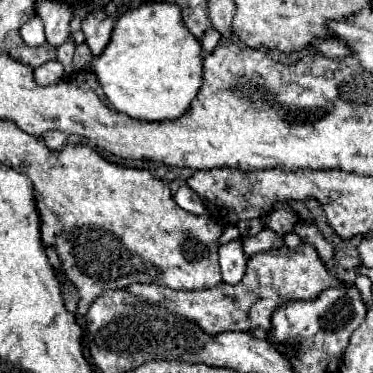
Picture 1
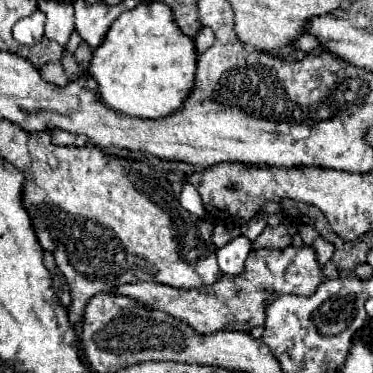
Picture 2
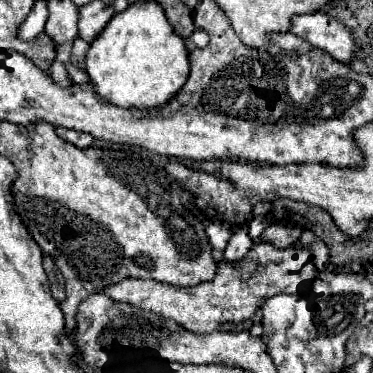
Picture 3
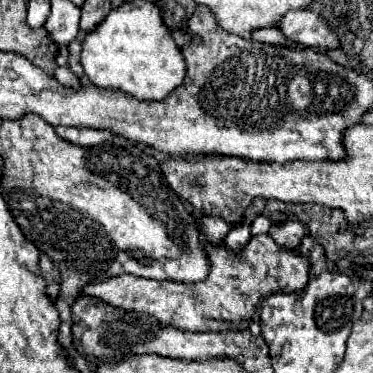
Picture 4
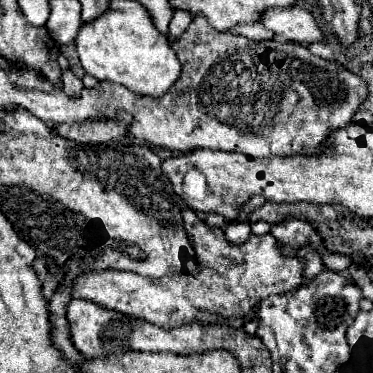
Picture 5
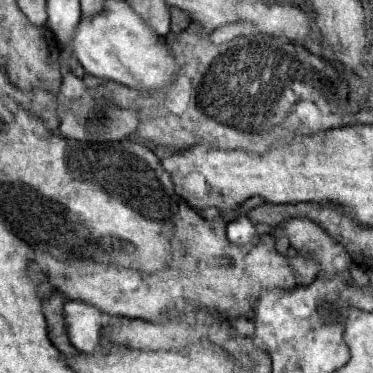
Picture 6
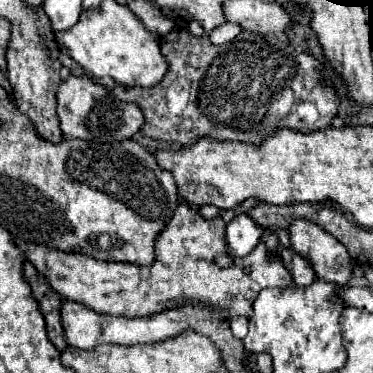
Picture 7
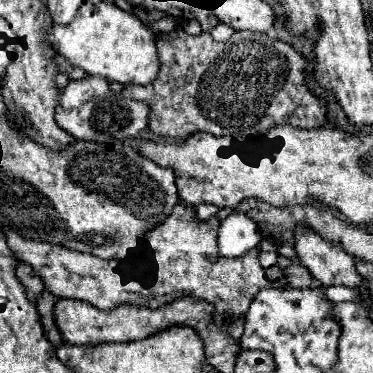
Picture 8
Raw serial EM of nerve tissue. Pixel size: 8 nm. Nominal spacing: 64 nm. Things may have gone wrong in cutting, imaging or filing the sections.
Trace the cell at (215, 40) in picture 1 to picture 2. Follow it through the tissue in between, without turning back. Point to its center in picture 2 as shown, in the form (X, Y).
(205, 39)

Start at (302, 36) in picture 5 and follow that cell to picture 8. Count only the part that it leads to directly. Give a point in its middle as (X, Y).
(247, 11)

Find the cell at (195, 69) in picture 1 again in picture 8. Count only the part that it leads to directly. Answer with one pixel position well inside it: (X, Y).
(105, 41)

